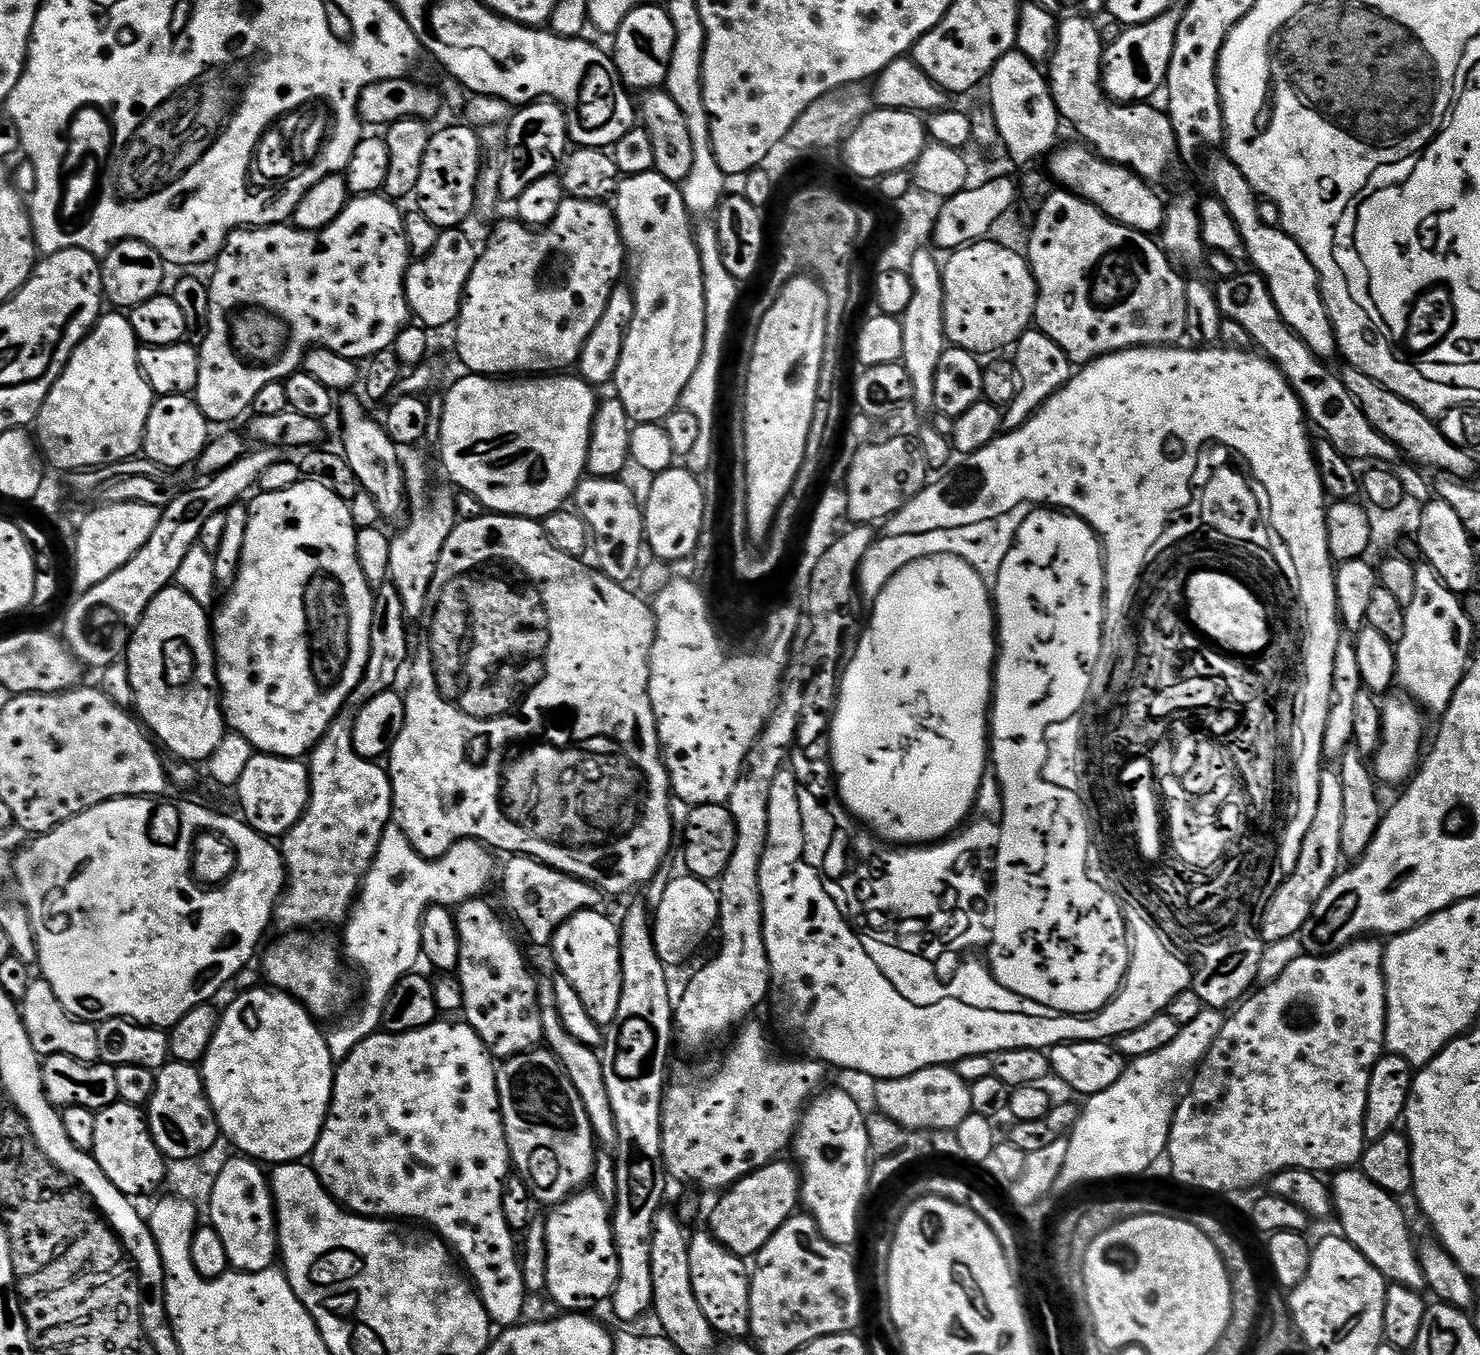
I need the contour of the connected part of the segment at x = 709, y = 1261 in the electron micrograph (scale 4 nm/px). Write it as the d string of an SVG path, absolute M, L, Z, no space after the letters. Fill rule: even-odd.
M711 1231L692 1232L688 1241L690 1250L690 1282L694 1282L694 1298L706 1314L706 1322L721 1337L744 1338L750 1326L750 1268L741 1257L723 1248Z

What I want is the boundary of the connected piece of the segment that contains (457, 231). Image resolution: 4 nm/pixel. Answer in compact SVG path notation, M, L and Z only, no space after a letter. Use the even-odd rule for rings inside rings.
M463 227L445 228L430 254L413 259L404 279L408 311L416 316L425 329L444 328L455 325L460 319L460 307L470 274L476 265L478 244L464 233Z

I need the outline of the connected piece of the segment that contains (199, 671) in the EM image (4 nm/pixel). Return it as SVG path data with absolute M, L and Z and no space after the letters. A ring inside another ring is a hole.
M169 586L163 588L161 592L150 602L150 606L146 606L146 610L142 614L142 618L138 622L138 626L132 629L132 639L128 641L126 649L126 663L128 665L128 677L130 678L130 686L134 690L134 712L142 721L145 729L161 745L165 744L170 751L176 755L175 759L180 762L204 762L210 754L214 754L214 750L218 750L218 742L222 742L222 738L226 735L226 725L224 723L224 706L220 694L220 679L216 673L216 645L212 643L212 626L210 616L205 605L198 603L195 598L183 588L179 586Z

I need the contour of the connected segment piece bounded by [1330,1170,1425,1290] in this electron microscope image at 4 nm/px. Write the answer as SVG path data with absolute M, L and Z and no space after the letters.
M1341 1170L1335 1173L1330 1180L1330 1189L1334 1216L1335 1219L1340 1219L1341 1229L1339 1228L1339 1231L1344 1239L1349 1240L1384 1275L1385 1280L1407 1288L1423 1289L1425 1287L1424 1271L1420 1265L1418 1244L1412 1241L1408 1220L1404 1217L1403 1210L1400 1209L1401 1201L1386 1190L1382 1190L1382 1186L1373 1184L1360 1170Z

